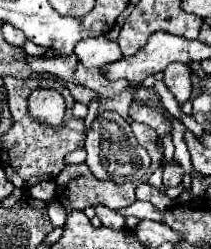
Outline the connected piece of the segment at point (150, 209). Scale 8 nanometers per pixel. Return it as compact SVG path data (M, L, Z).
M137 200L131 206L119 209L116 212L122 215L123 217L133 215L140 219L145 218L158 222L162 221L164 214L164 211L160 211L149 201L140 201L140 200Z

